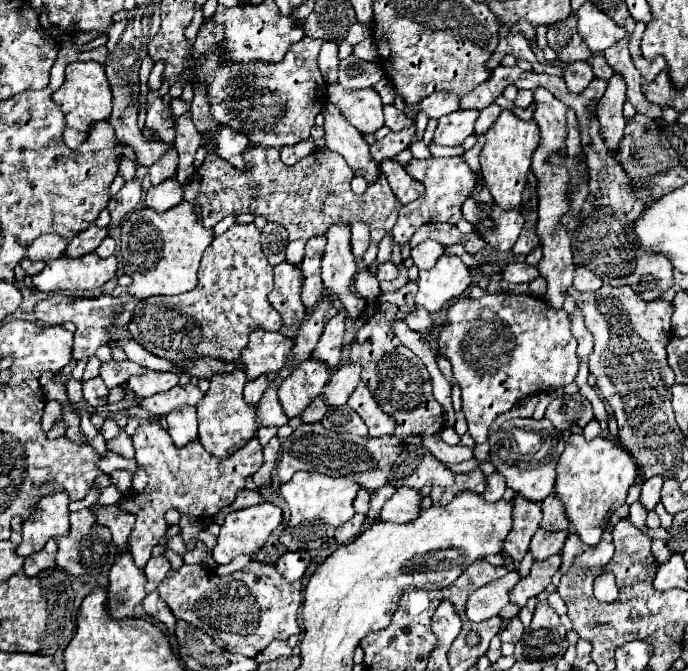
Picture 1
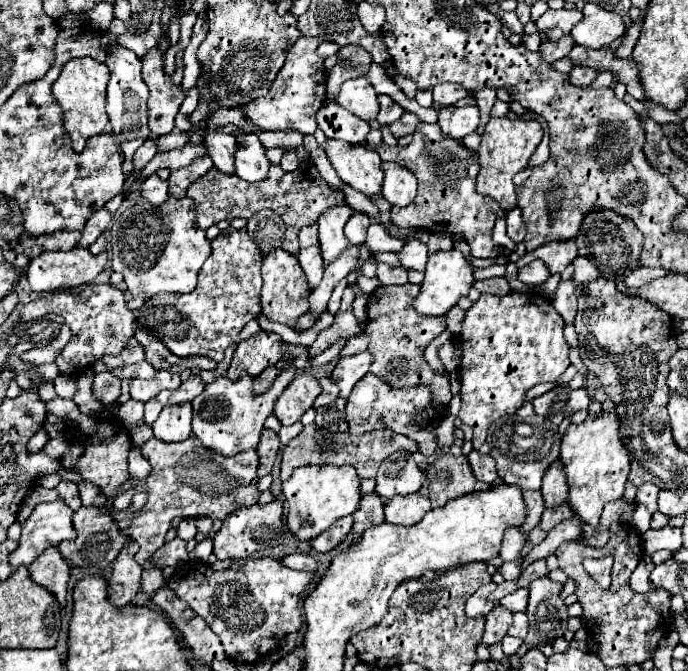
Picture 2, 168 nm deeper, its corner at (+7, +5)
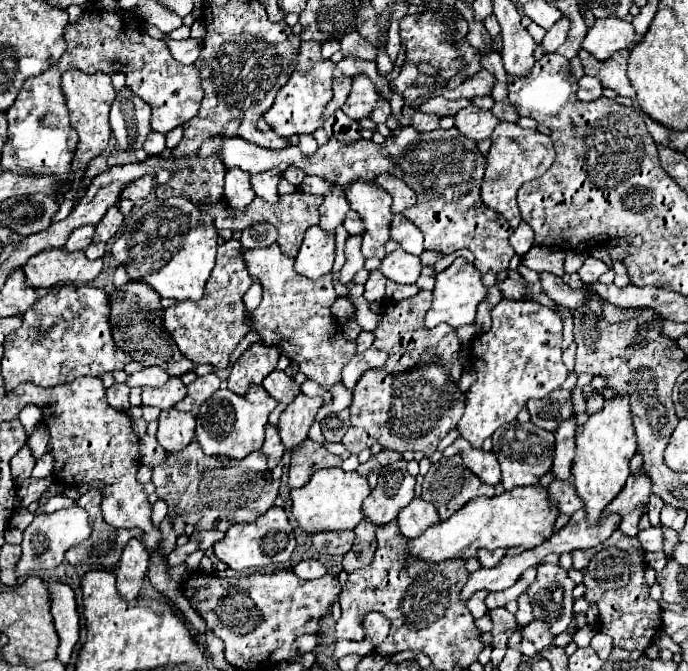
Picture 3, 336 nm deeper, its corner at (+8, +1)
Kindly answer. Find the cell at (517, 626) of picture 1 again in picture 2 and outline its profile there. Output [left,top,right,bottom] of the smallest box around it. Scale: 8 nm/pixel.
[507,613,527,639]

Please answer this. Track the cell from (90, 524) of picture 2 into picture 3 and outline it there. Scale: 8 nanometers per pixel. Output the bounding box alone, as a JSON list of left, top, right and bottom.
[66,489,132,569]

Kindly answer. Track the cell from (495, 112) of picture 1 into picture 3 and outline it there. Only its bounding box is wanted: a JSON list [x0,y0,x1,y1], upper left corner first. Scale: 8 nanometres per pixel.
[492,99,520,123]

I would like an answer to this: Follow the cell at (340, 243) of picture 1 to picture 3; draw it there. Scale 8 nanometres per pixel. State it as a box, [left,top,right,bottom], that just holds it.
[320,185,350,231]

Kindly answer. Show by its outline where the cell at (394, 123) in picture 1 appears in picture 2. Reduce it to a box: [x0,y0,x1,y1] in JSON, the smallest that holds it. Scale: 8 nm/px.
[377,95,403,125]

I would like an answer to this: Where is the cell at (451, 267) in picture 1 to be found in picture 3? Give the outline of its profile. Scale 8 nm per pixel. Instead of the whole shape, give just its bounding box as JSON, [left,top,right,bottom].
[426,257,488,327]

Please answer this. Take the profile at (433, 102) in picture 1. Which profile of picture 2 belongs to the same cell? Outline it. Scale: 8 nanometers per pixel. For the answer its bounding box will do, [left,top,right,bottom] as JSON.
[433,83,469,107]

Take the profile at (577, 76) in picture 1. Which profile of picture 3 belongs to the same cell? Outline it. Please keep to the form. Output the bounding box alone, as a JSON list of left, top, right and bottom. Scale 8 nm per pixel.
[578,75,602,101]

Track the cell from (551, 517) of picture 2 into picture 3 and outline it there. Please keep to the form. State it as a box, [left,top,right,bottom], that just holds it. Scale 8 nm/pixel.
[548,479,584,515]

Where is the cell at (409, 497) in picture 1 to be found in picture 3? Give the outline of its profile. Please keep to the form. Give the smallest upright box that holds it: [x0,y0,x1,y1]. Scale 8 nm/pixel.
[398,497,440,539]

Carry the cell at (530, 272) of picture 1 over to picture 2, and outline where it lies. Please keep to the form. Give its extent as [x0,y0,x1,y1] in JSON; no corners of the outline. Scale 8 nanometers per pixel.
[517,259,549,285]

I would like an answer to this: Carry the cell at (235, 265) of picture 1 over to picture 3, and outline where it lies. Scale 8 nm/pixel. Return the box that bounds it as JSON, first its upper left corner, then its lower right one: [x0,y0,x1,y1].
[164,239,252,367]

